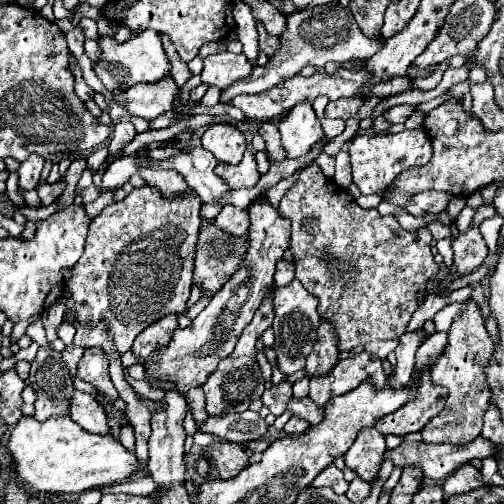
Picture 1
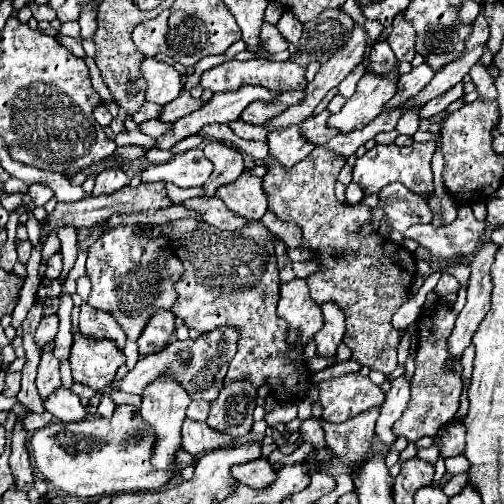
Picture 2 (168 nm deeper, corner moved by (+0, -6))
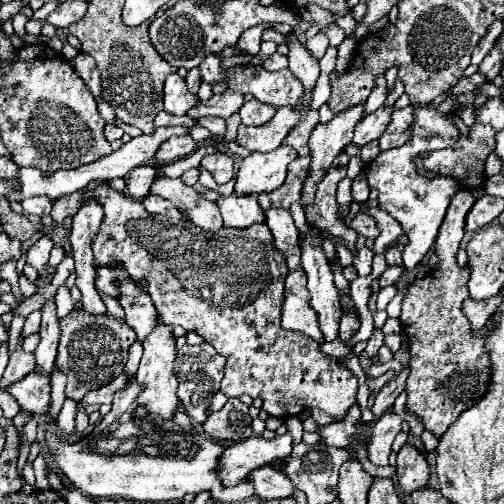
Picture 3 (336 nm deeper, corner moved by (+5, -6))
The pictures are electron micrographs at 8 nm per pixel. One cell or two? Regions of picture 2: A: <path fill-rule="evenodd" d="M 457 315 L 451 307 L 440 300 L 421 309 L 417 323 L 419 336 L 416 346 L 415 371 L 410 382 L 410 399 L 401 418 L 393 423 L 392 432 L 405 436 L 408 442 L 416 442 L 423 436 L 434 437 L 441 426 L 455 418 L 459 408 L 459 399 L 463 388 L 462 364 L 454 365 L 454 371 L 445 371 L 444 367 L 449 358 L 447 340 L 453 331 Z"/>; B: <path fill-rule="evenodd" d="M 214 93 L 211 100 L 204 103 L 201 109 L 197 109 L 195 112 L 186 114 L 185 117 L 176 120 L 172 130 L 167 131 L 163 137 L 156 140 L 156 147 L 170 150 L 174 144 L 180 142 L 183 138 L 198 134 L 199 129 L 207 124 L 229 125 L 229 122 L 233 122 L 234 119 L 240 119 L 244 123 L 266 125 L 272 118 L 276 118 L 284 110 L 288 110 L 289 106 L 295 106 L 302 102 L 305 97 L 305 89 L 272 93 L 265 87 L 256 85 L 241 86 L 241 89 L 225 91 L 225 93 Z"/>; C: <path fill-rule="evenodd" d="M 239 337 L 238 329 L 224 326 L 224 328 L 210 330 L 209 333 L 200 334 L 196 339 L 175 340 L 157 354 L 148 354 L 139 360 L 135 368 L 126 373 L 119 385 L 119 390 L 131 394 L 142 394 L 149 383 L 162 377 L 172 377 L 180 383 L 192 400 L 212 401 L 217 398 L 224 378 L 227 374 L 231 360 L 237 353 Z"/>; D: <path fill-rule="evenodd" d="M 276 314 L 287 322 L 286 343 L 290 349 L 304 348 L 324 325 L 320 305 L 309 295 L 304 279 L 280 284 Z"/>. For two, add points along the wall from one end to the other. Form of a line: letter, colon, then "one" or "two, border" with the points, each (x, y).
A: one
B: two, border (280, 92), (273, 99), (253, 100), (240, 113), (240, 118)
C: one
D: one

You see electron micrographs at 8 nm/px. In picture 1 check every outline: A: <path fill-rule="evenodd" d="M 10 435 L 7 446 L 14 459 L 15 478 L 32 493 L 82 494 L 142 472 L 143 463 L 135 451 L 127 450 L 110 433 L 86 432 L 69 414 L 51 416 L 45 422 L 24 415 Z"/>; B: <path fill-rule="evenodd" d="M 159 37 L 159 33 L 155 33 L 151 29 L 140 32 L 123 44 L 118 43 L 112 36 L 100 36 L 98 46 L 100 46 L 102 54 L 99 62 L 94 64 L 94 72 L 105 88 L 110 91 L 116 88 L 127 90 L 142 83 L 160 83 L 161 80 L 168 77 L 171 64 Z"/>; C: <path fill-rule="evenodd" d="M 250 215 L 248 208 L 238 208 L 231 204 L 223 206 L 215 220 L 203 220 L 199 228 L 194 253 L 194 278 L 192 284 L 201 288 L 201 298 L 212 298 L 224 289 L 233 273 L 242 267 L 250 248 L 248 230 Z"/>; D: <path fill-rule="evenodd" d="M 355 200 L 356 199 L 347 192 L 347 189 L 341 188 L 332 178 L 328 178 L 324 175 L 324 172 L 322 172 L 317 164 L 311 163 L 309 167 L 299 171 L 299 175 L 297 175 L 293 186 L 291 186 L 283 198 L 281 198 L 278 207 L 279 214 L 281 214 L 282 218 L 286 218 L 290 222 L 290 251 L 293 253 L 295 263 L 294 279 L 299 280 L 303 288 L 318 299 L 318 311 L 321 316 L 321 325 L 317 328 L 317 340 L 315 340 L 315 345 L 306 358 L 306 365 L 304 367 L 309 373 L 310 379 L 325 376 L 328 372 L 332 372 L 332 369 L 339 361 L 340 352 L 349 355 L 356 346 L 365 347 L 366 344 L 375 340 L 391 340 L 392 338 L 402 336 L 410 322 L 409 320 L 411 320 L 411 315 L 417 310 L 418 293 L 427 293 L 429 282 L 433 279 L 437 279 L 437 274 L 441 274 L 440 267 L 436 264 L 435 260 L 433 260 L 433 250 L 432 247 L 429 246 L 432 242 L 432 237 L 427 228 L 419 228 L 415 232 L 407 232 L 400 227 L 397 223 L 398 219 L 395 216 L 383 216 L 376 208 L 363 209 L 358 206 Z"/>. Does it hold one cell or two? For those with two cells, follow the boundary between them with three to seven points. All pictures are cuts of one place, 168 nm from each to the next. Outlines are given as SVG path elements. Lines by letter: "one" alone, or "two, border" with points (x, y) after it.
A: one
B: one
C: two, border (215, 220), (229, 234), (247, 234)
D: two, border (321, 319), (326, 319), (335, 329), (337, 346), (340, 351)

